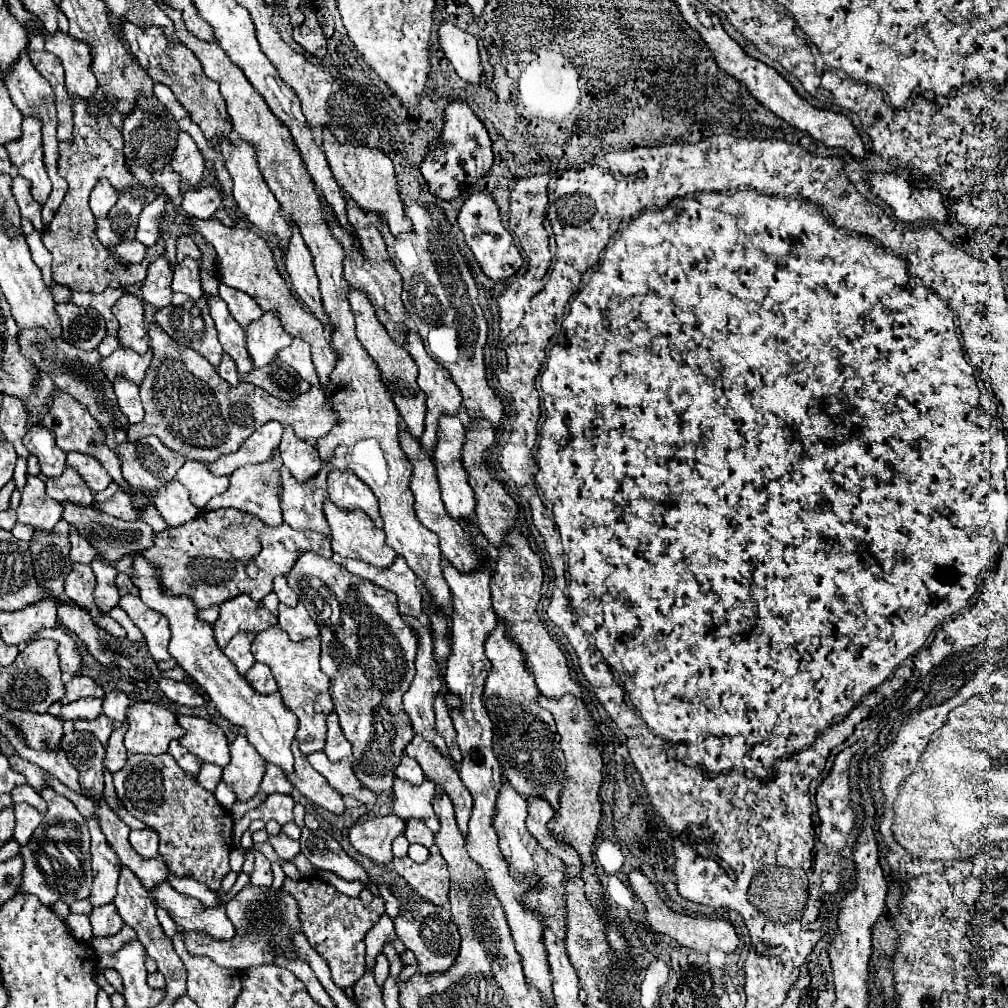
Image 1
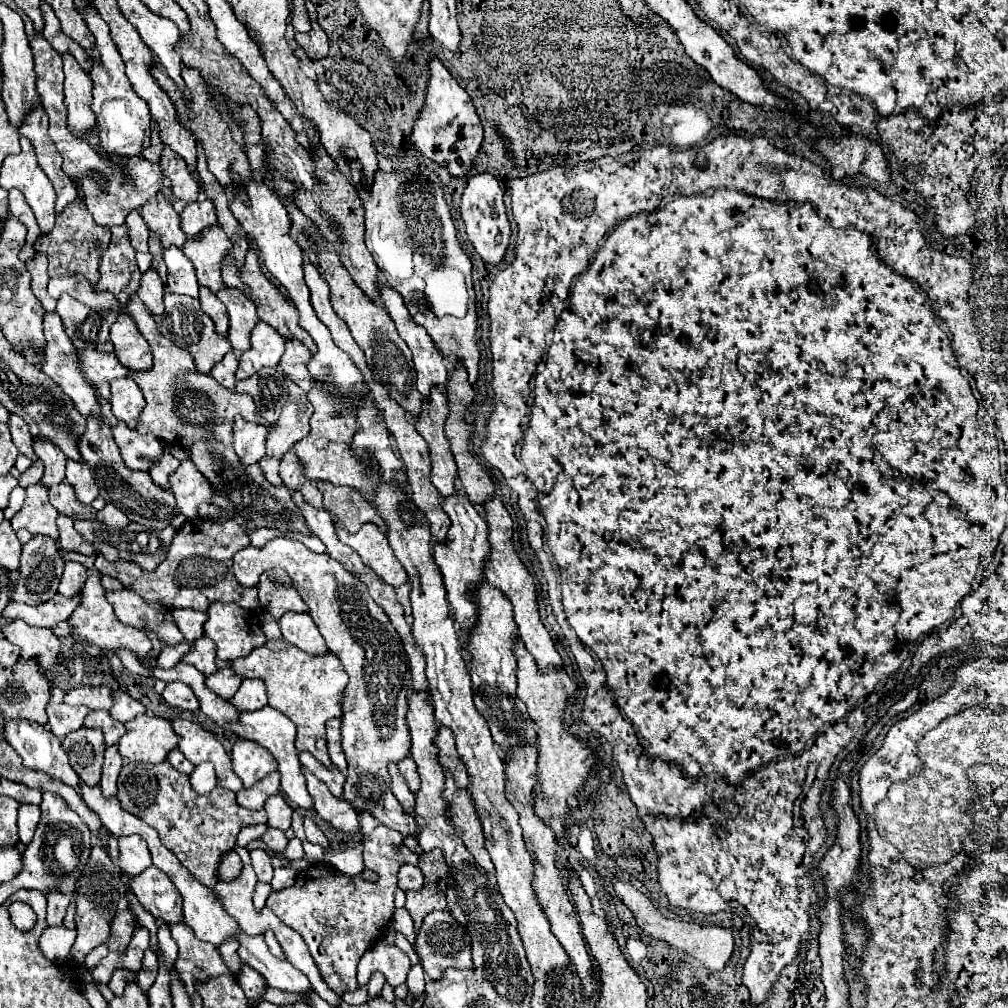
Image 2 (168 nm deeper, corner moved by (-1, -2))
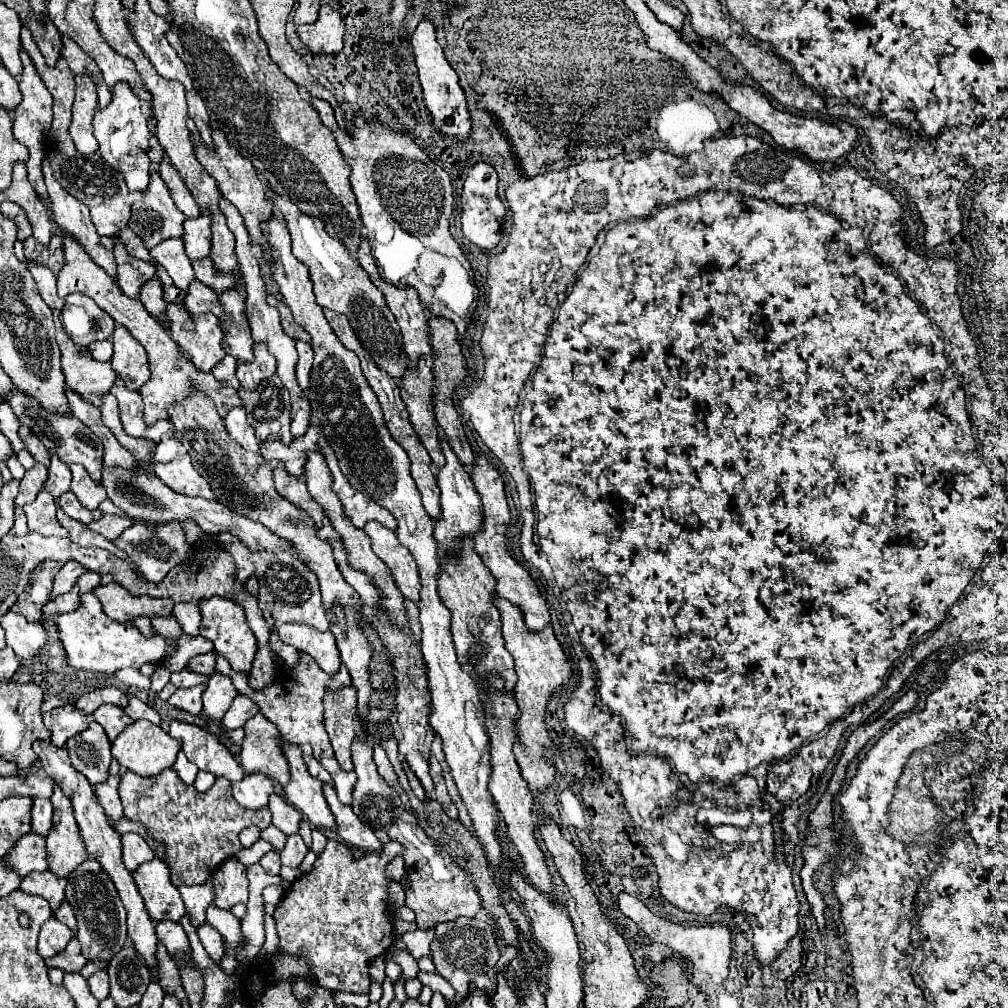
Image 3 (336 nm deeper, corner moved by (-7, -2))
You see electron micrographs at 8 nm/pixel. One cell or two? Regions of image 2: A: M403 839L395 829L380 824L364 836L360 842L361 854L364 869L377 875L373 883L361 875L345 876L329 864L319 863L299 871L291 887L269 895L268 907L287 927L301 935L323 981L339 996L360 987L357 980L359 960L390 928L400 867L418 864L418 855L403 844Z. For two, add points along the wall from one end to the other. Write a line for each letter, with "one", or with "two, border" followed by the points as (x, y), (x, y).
A: one

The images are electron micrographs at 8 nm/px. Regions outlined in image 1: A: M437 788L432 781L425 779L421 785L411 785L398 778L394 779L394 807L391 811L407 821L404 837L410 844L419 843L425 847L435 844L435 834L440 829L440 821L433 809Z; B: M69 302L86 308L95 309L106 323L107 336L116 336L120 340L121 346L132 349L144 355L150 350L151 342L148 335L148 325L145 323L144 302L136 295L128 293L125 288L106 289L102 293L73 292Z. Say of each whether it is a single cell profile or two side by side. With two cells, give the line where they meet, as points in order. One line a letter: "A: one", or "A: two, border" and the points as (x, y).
A: two, border (406, 820), (419, 819), (434, 834)
B: two, border (125, 291), (112, 306), (112, 314), (118, 324), (115, 335)

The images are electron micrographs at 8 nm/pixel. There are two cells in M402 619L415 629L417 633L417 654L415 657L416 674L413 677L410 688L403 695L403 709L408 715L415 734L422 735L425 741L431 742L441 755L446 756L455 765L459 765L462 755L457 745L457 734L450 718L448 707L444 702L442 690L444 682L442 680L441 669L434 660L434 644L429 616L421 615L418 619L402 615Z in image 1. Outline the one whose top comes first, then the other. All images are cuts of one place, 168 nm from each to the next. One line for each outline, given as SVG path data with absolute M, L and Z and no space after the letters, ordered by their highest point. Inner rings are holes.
M425 614L416 619L402 615L402 619L415 629L418 642L417 654L415 657L416 674L413 677L412 684L410 684L410 688L408 688L408 691L403 695L404 712L408 715L415 734L422 735L424 740L431 742L441 755L446 756L447 759L452 761L452 757L448 752L448 746L446 746L444 742L444 737L441 737L441 734L435 727L435 714L433 707L434 696L437 693L442 693L444 682L442 680L441 669L439 668L438 663L434 660L434 644L429 616Z
M437 693L434 696L434 714L435 714L435 727L436 730L444 737L444 742L448 746L448 752L452 757L452 762L455 765L459 765L462 759L462 755L457 745L457 734L450 718L448 707L446 702L444 702L444 697L442 693Z

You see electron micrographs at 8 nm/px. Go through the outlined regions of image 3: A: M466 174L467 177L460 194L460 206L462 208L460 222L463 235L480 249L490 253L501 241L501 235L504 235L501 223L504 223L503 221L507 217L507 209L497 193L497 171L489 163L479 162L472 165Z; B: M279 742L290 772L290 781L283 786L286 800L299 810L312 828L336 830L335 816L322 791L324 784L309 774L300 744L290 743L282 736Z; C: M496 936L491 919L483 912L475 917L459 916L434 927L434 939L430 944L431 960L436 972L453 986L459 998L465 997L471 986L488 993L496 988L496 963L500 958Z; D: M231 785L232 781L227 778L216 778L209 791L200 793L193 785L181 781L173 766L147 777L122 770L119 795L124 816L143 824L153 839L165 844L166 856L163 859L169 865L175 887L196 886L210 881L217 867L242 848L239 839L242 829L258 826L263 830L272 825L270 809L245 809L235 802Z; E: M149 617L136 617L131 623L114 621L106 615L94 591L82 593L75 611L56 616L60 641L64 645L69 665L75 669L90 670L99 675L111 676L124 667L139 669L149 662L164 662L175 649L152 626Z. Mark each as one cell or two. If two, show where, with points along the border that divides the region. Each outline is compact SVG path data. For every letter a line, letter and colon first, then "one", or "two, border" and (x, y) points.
A: one
B: one
C: one
D: one
E: two, border (131, 622), (147, 638), (157, 634)

